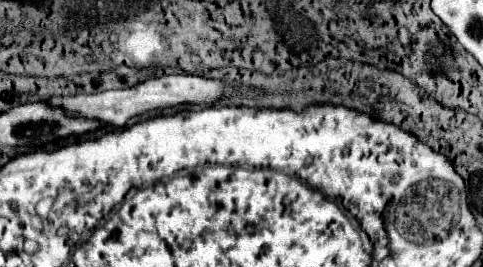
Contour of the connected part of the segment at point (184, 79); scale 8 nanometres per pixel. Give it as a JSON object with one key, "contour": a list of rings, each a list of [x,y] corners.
{"contour":[[[174,74],[174,76],[162,76],[162,78],[152,78],[142,84],[136,84],[132,88],[124,90],[108,90],[102,94],[74,94],[74,96],[56,96],[46,100],[48,106],[58,106],[66,110],[66,114],[74,114],[78,118],[94,118],[102,124],[112,124],[112,126],[124,126],[132,116],[150,112],[154,108],[168,108],[176,104],[190,104],[190,102],[208,102],[212,104],[218,96],[222,96],[228,88],[222,82],[200,78],[200,76],[190,76],[190,74]]]}

